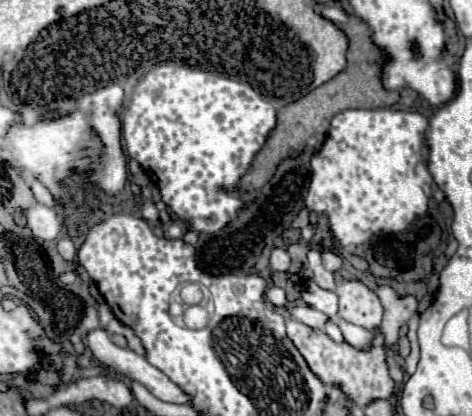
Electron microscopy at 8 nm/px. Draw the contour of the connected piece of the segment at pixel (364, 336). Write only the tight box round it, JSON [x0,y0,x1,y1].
[338,320,374,350]

